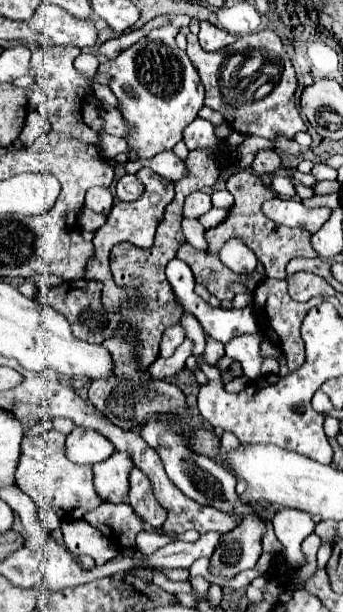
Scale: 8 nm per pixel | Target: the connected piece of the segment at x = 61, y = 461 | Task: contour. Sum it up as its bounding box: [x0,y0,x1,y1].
[16,431,102,521]

